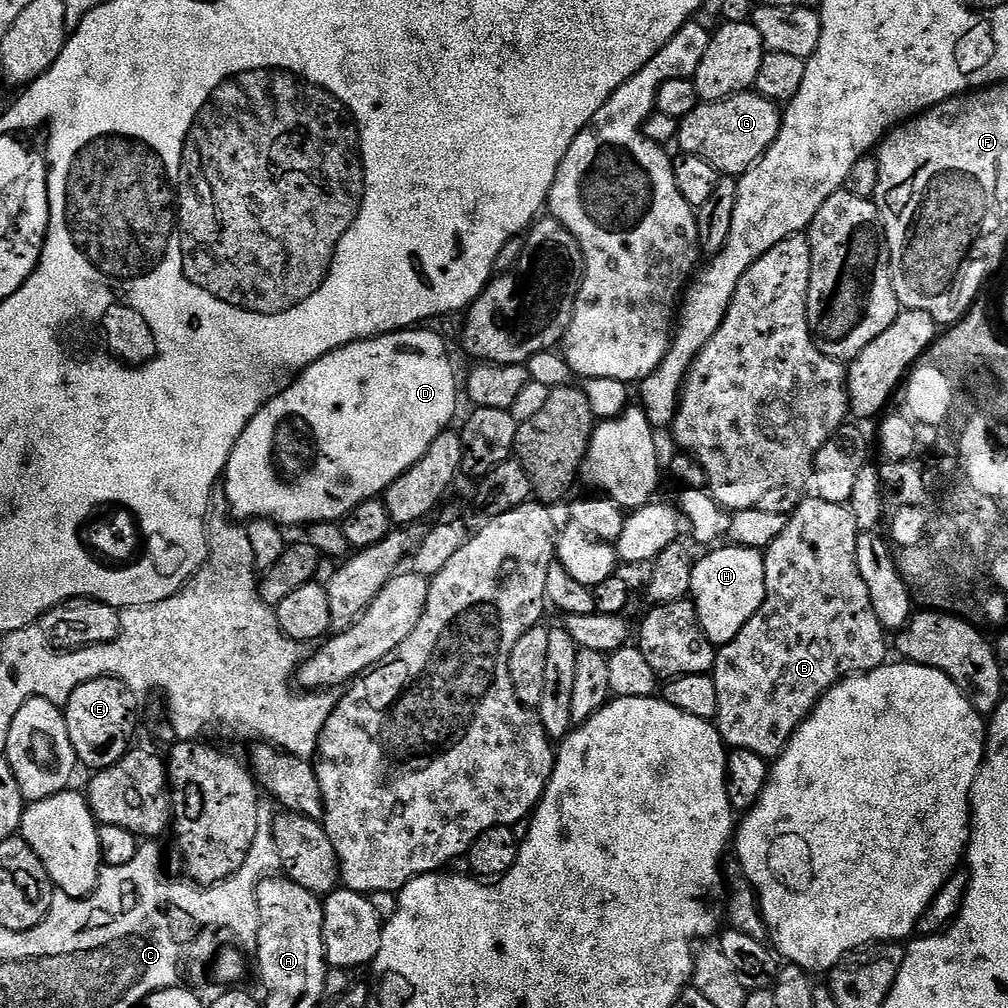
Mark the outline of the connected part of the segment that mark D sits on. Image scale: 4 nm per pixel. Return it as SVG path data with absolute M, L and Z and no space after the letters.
M416 326L411 330L387 332L384 336L371 336L369 340L359 340L342 346L338 350L319 356L309 368L304 369L286 388L281 388L275 398L242 430L228 464L224 467L222 487L228 499L228 512L237 521L272 520L275 524L331 524L343 521L354 506L367 500L375 500L398 479L410 466L414 466L430 450L440 433L449 427L456 416L456 372L452 369L452 360L448 357L448 348L436 332L427 332L427 327Z

